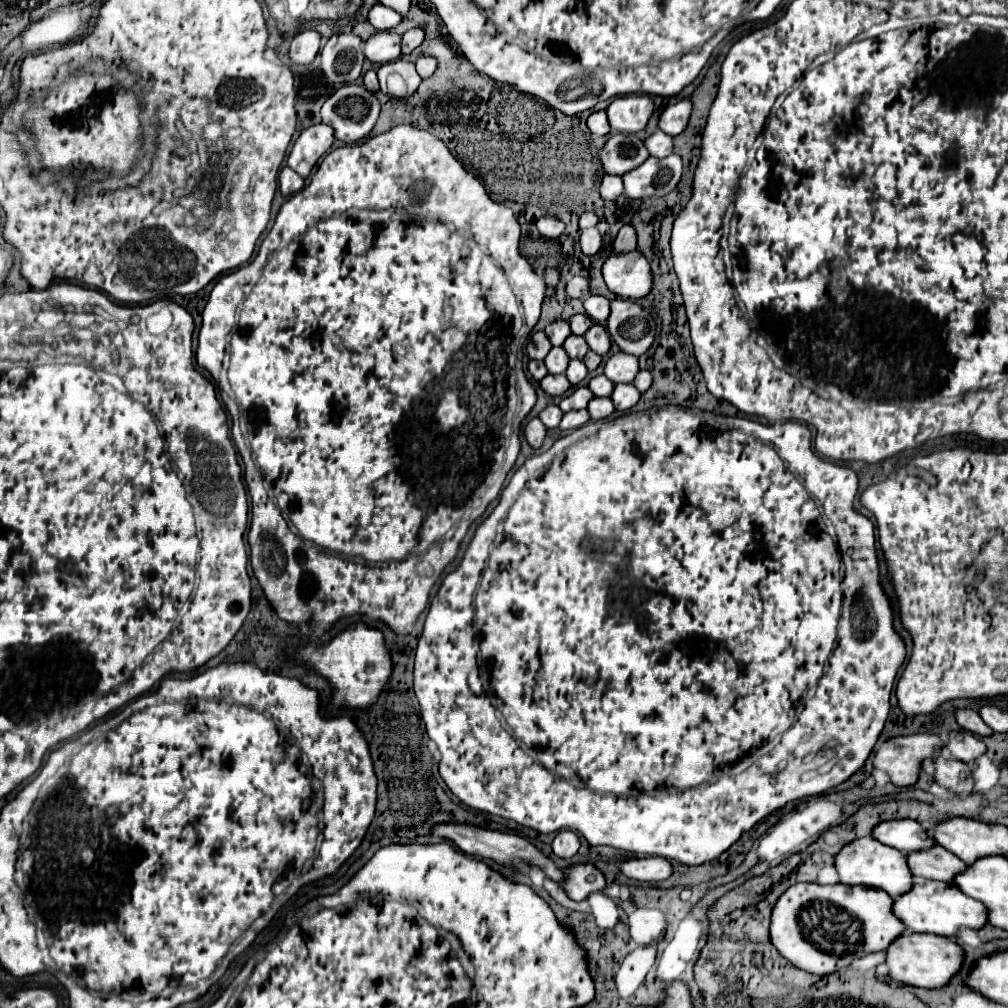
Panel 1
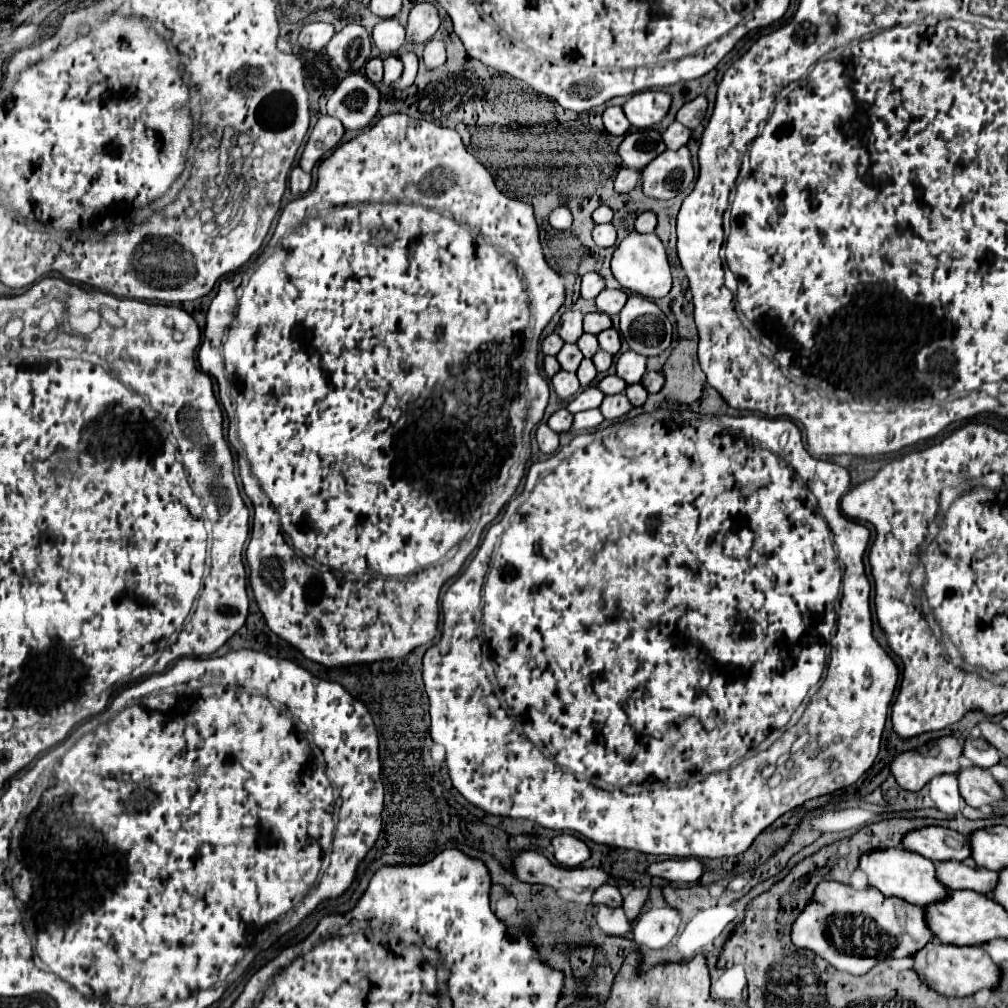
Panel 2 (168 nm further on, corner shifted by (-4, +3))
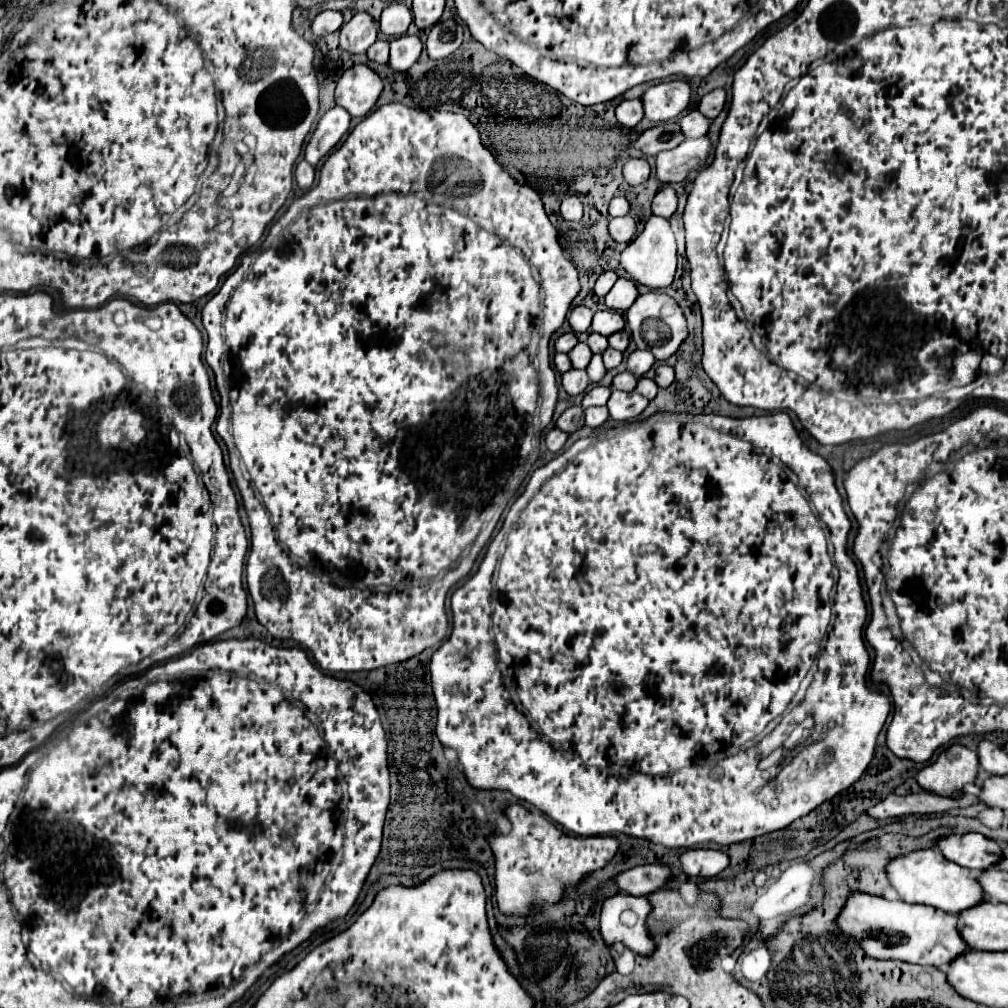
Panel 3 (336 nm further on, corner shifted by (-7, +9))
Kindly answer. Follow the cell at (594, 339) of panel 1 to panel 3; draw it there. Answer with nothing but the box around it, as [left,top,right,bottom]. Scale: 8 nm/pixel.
[609,331,629,351]

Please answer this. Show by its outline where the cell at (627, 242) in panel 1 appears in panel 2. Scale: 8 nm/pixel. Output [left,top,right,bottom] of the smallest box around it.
[636,211,658,233]

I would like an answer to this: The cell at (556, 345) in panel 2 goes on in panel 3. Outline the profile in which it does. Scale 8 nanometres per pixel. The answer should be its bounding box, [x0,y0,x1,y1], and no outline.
[555,333,577,353]

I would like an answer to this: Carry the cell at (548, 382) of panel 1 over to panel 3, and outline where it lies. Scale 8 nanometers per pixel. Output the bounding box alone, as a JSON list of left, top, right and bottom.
[561,369,589,397]

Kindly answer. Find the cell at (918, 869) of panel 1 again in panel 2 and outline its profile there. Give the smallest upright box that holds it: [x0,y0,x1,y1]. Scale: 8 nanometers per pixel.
[936,861,998,897]

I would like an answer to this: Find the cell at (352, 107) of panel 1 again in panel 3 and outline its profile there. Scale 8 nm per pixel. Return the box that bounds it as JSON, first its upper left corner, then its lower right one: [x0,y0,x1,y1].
[335,65,383,117]

